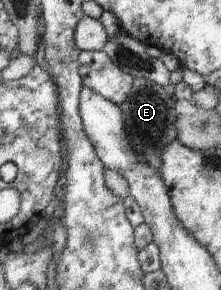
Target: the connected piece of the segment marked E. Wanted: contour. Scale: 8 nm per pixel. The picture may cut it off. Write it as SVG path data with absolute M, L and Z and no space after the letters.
M136 78L132 82L128 98L118 106L120 114L124 114L122 122L130 148L134 150L138 160L144 162L144 166L150 166L150 170L154 170L154 174L160 174L164 148L177 138L174 102L176 100L166 94L163 87L153 84L150 80Z

